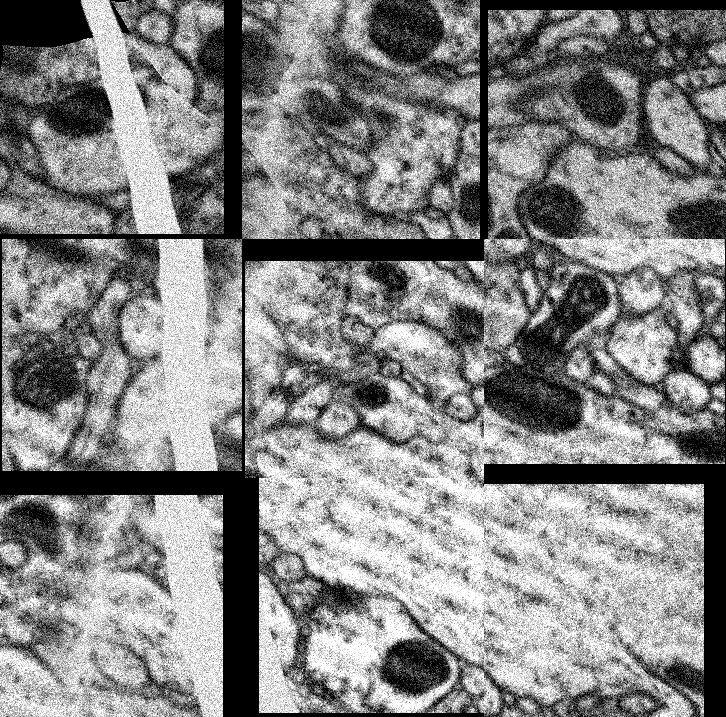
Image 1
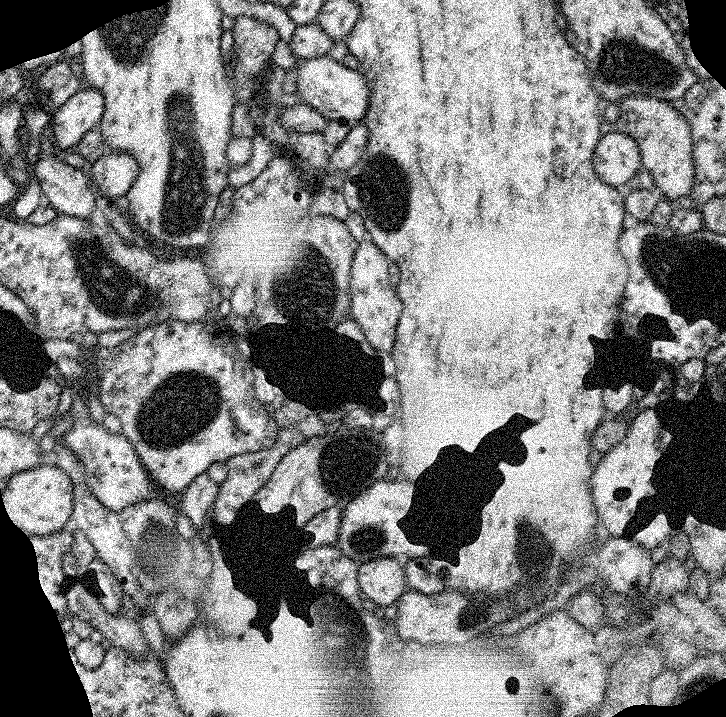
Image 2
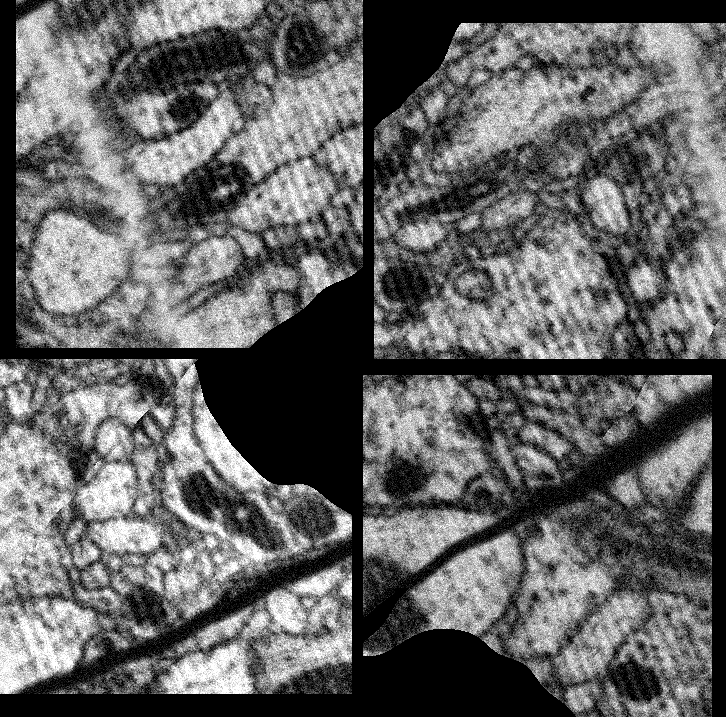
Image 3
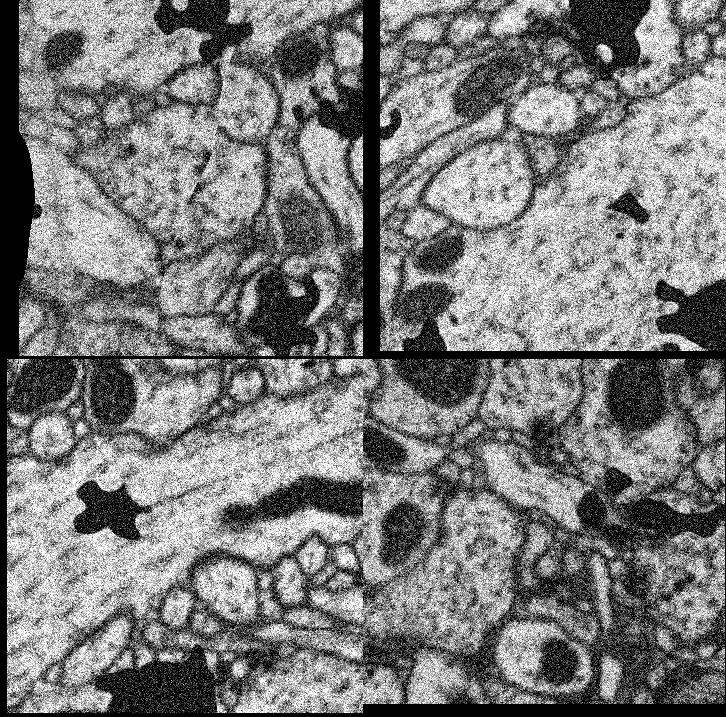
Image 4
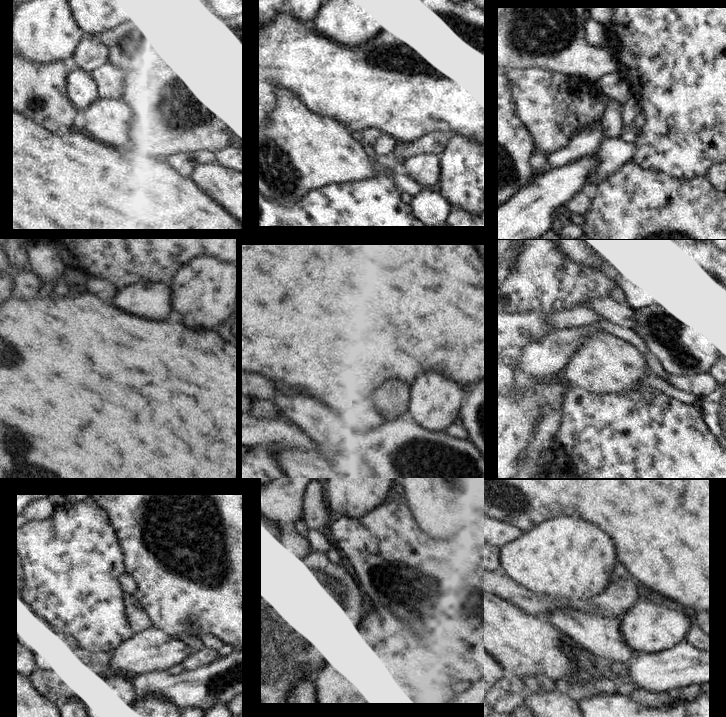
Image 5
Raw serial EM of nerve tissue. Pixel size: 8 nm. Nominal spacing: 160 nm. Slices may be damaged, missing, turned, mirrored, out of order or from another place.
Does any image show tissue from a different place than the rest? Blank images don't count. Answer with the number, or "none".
3

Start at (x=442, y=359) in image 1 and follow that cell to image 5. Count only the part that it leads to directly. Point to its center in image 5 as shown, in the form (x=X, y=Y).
(x=108, y=119)

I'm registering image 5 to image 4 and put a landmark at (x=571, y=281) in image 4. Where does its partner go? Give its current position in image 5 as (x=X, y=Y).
(x=176, y=456)

